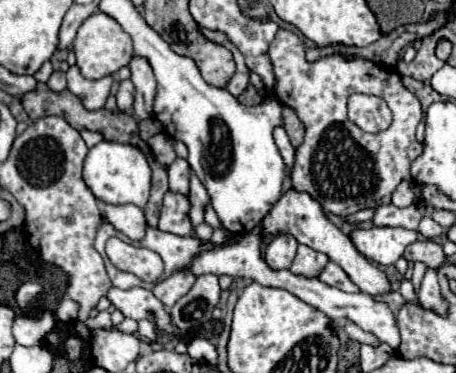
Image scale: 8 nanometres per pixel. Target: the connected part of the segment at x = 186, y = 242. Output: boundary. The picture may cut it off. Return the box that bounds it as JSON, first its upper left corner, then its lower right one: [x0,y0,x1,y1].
[135,227,213,279]

